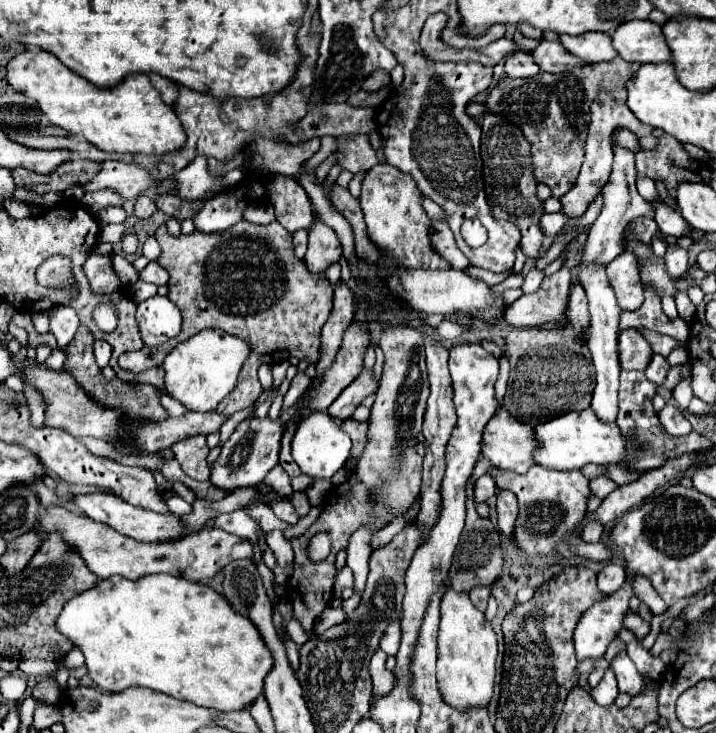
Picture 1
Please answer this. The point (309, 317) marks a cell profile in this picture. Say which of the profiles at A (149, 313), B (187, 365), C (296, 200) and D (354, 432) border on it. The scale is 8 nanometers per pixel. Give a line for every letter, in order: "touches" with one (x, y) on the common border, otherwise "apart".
A: touches (181, 323)
B: touches (224, 332)
C: touches (283, 226)
D: apart

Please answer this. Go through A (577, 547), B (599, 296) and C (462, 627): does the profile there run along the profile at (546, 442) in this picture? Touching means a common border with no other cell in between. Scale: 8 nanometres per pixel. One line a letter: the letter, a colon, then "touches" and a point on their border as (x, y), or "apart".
A: touches (557, 468)
B: touches (600, 417)
C: apart

